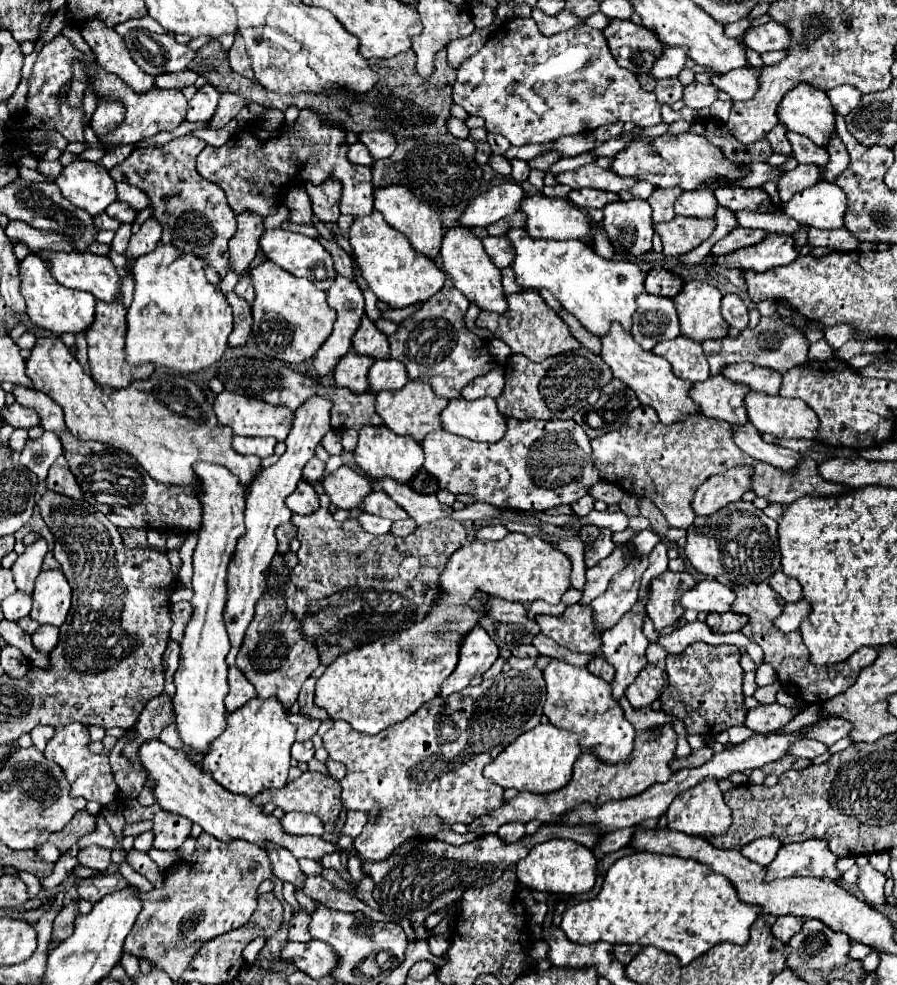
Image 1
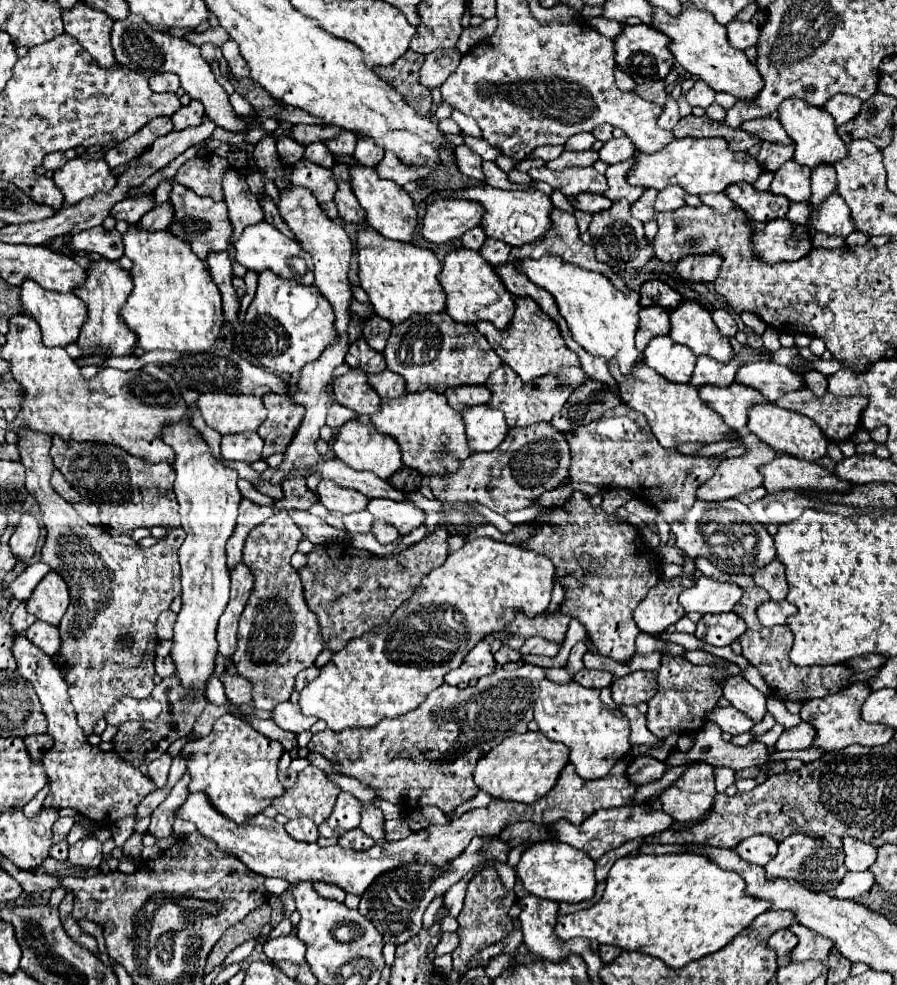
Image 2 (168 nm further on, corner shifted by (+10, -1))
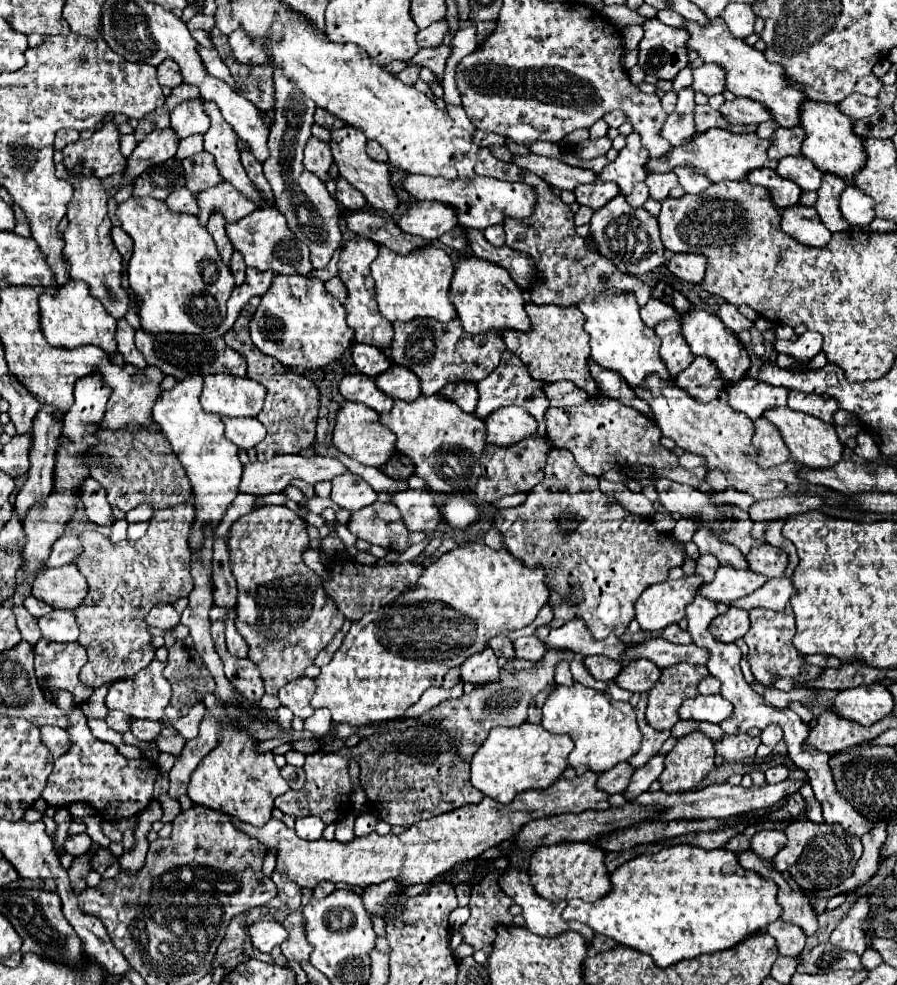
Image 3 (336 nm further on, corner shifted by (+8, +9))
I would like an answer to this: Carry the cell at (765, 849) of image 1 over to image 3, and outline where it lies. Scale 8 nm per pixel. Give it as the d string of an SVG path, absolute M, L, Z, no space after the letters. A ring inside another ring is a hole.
M759 829L751 837L751 851L757 853L761 859L773 859L779 849L783 849L787 837L781 829Z

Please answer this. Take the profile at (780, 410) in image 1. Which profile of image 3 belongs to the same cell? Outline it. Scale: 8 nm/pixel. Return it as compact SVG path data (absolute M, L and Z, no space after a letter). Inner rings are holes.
M775 407L775 409L767 409L763 413L763 417L775 425L785 441L785 445L789 447L791 451L791 457L793 461L805 465L805 467L813 467L813 469L819 469L819 467L831 467L835 465L839 459L841 459L841 453L843 453L843 445L841 441L837 439L837 433L835 433L835 427L831 423L823 423L819 421L817 417L811 417L807 413L799 413L799 411L793 411L789 407Z

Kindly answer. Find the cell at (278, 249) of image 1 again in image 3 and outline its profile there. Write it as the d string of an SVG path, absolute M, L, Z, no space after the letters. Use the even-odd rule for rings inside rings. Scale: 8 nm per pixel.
M261 207L253 211L251 215L243 217L241 221L229 223L225 229L235 251L243 255L247 265L259 271L275 271L281 275L293 275L293 273L307 275L313 269L311 259L309 259L309 249L293 241L293 233L289 231L285 217L275 207Z

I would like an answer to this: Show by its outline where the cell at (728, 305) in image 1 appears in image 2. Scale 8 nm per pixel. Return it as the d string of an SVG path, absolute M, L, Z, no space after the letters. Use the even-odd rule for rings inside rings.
M717 309L717 311L713 313L713 321L715 321L715 325L719 327L719 331L721 331L725 337L735 337L735 333L739 331L735 319L731 317L731 313L729 313L727 309Z

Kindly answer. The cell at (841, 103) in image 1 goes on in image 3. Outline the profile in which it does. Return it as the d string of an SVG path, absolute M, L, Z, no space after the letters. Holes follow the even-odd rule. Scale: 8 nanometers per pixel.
M851 93L837 107L843 115L857 121L857 119L863 119L863 117L869 117L871 113L875 113L877 99L875 97L865 97L865 95L859 95L859 93Z

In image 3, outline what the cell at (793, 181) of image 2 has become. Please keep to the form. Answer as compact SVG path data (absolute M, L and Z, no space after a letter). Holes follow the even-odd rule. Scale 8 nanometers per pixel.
M803 155L783 157L775 171L779 177L797 183L803 191L817 191L823 177L823 173Z

